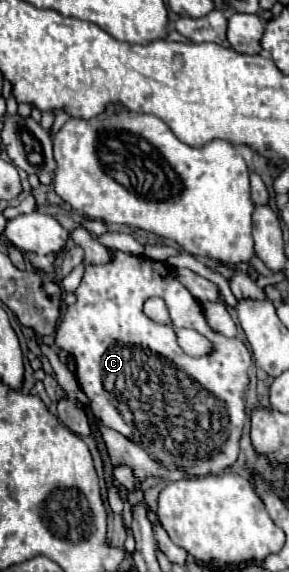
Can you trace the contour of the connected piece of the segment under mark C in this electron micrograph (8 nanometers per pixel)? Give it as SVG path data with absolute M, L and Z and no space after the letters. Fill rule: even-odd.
M115 252L115 260L105 264L105 266L87 266L85 268L85 274L83 274L83 280L79 284L79 288L75 290L77 294L77 302L73 306L67 308L65 316L61 318L59 326L57 326L57 334L55 334L55 344L69 352L71 356L75 356L75 364L77 364L77 382L81 384L81 390L87 394L87 398L91 400L91 410L93 410L93 416L97 420L101 420L101 424L105 424L107 428L113 428L117 432L121 432L123 436L127 436L129 440L133 440L135 444L141 444L141 448L145 448L145 452L149 452L149 456L153 460L157 460L161 466L169 468L169 470L181 470L185 476L207 476L209 472L223 472L225 468L231 468L237 460L237 454L239 454L239 438L241 438L241 430L243 430L243 424L245 424L245 404L243 404L243 392L245 388L249 386L249 368L253 364L251 360L251 354L249 350L245 348L245 344L239 340L239 338L225 338L223 334L217 334L213 332L203 314L201 314L201 306L199 302L189 294L189 290L177 280L175 276L175 270L165 264L165 262L155 262L155 260L149 260L145 256L131 256L131 254L125 254L125 252ZM149 296L161 296L169 308L169 314L171 314L171 326L161 326L153 320L149 320L145 314L143 314L143 302L149 298ZM175 328L193 328L197 330L199 334L203 334L211 344L213 344L213 350L207 354L207 356L199 356L199 358L193 358L189 354L185 354L181 350L181 346L177 344L177 336L175 336Z

